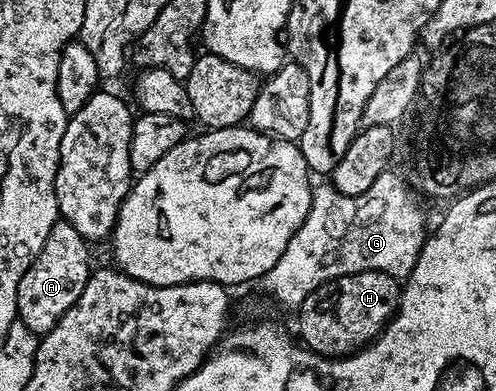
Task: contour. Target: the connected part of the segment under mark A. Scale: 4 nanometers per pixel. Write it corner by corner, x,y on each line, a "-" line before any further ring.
62,218
55,221
53,230
49,230
49,238
45,238
45,246
41,246
41,254
33,258
29,270
21,274
21,282
17,282
17,320
24,324
30,332
43,337
51,332
57,322
81,298
81,290
85,290
85,282
93,271
89,241
68,220

